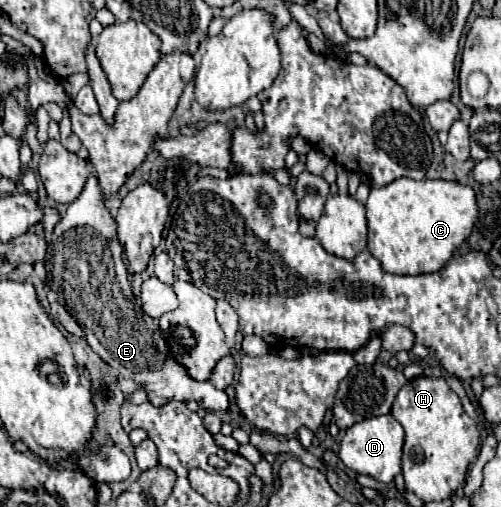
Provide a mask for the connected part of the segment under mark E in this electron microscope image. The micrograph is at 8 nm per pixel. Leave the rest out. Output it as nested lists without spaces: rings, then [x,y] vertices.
[[[91,174],[81,196],[69,204],[65,216],[55,226],[53,236],[49,240],[49,244],[53,248],[53,270],[51,270],[51,282],[49,284],[59,294],[59,302],[67,308],[67,312],[77,320],[77,324],[83,330],[93,332],[93,334],[87,334],[89,346],[101,356],[103,362],[109,364],[109,368],[117,374],[117,378],[119,380],[121,378],[133,380],[135,384],[139,384],[147,392],[147,400],[153,406],[159,408],[161,404],[169,404],[173,400],[181,400],[181,402],[183,400],[195,400],[201,408],[207,408],[207,410],[215,410],[215,412],[227,410],[227,406],[229,406],[227,394],[223,390],[217,390],[211,382],[193,380],[189,376],[189,372],[185,372],[185,366],[181,366],[181,364],[177,364],[177,360],[173,360],[173,352],[169,352],[169,346],[165,344],[165,336],[161,336],[159,324],[155,326],[155,320],[151,316],[145,316],[141,310],[135,310],[135,304],[123,296],[121,286],[115,278],[109,240],[103,236],[103,230],[115,230],[115,228],[109,228],[109,226],[113,226],[111,218],[113,216],[109,214],[109,210],[105,206],[99,180],[95,174]]]

